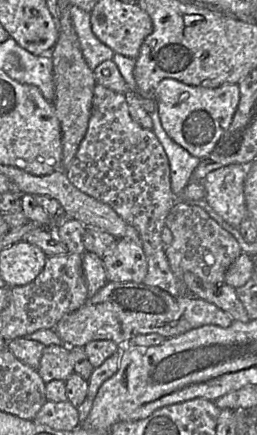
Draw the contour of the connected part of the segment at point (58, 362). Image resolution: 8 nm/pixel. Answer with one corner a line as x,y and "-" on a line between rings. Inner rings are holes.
48,345
44,348
37,372
45,383
53,380
66,381
74,373
70,347

